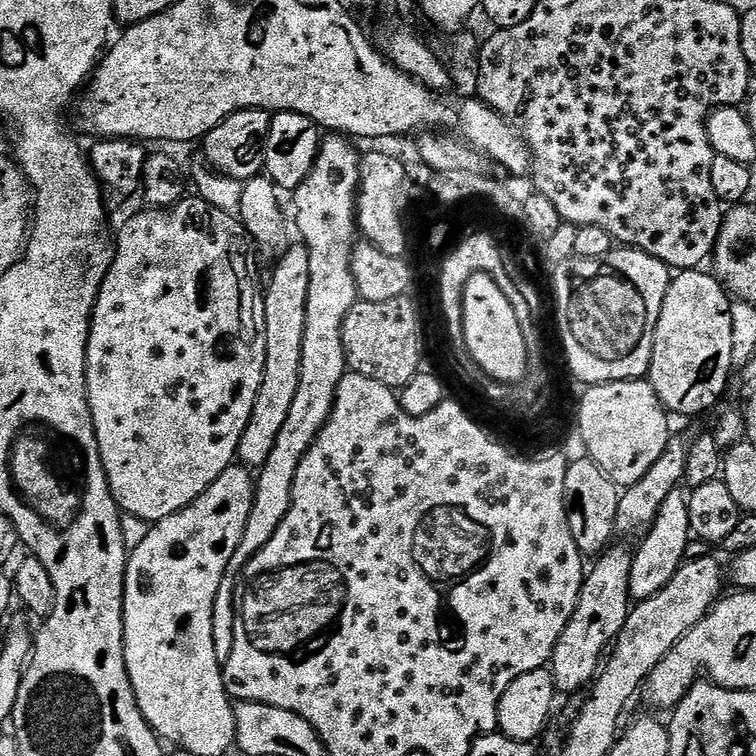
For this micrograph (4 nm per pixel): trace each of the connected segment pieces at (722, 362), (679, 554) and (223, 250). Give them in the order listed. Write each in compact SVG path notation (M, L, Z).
M680 270L669 279L666 299L662 301L662 314L658 314L658 326L654 330L654 354L646 377L665 409L680 416L696 416L699 412L710 411L727 390L728 375L734 372L734 341L730 338L734 335L733 301L723 283L711 271L704 271Z
M677 490L667 496L666 502L662 502L658 510L656 521L643 533L644 541L641 542L640 549L635 549L628 579L628 590L633 601L639 602L658 594L658 590L662 590L662 586L666 586L666 582L674 578L674 574L689 555L688 539L692 540L694 535L688 509L689 497L682 493L683 491Z
M185 198L173 204L170 208L153 207L152 212L140 212L137 216L132 216L124 224L124 229L118 232L118 243L116 244L116 257L106 274L106 278L100 287L100 293L96 299L96 305L92 311L92 329L88 332L88 405L90 414L94 422L94 434L98 438L98 450L102 458L102 466L106 470L108 485L112 491L112 496L116 500L116 505L121 513L136 515L140 519L149 522L164 520L167 516L173 516L175 512L181 512L187 504L193 504L202 493L205 492L216 480L223 477L226 469L233 467L240 451L242 434L250 422L250 414L254 410L254 402L258 398L258 390L262 386L262 378L266 370L266 318L264 317L264 292L256 285L256 276L252 273L252 248L248 231L239 219L232 212L218 210L218 206L211 205L210 202L201 198Z

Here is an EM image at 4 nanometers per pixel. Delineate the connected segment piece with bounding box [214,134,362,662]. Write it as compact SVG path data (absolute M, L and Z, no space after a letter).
M325 135L310 174L294 193L299 239L310 254L310 290L306 304L306 330L302 336L302 370L298 378L298 394L294 394L290 414L286 414L286 422L274 442L274 450L270 450L270 458L266 458L258 470L257 476L260 477L255 477L252 509L242 542L238 550L234 550L234 558L230 558L230 566L226 566L226 574L214 598L214 654L222 662L228 660L234 650L238 581L248 561L268 548L270 538L274 538L282 526L292 505L298 466L302 466L302 460L326 426L334 410L338 386L349 371L342 326L346 322L346 314L350 314L360 299L358 286L354 282L352 252L358 243L357 195L360 191L362 157L352 144L355 143L343 135Z

